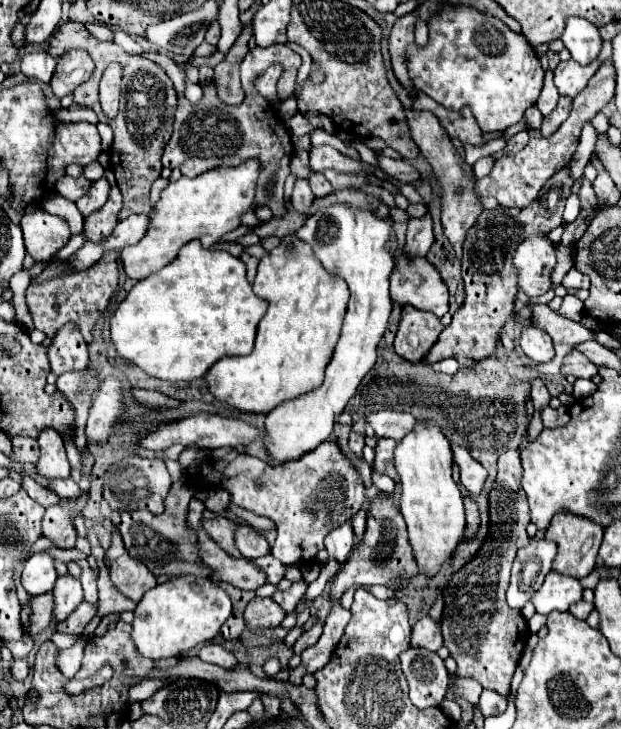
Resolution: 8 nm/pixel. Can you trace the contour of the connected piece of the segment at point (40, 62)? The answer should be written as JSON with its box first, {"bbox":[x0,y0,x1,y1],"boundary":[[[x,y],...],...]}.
{"bbox":[22,51,56,83],"boundary":[[[44,51],[28,53],[26,57],[22,57],[22,73],[30,81],[48,83],[54,69],[56,69],[56,61],[52,57],[48,57],[48,53],[44,53]]]}

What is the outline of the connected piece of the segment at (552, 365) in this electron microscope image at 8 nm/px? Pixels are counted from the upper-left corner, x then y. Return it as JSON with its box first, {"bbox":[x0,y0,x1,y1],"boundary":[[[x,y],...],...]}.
{"bbox":[532,305,594,375],"boundary":[[[534,305],[532,311],[534,311],[532,323],[552,337],[554,349],[556,349],[556,357],[552,361],[540,365],[538,371],[546,373],[546,375],[558,375],[562,369],[562,363],[564,363],[564,357],[574,349],[574,345],[594,339],[594,333],[590,329],[582,327],[580,323],[554,313],[548,305]]]}

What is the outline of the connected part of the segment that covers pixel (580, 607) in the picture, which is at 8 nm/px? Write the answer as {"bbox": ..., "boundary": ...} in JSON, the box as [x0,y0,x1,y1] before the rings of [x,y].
{"bbox":[570,601,594,619],"boundary":[[[578,601],[578,603],[570,605],[570,613],[578,619],[586,619],[592,609],[594,609],[594,603],[586,603],[586,601]]]}

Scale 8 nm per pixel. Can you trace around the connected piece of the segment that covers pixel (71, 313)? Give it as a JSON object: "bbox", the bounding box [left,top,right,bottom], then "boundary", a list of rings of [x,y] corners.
{"bbox":[26,251,118,343],"boundary":[[[106,251],[98,263],[94,263],[88,271],[70,271],[62,273],[54,279],[32,283],[26,289],[26,303],[32,313],[36,329],[46,333],[46,337],[56,337],[56,333],[72,323],[80,329],[86,343],[92,343],[92,329],[100,315],[106,311],[110,297],[118,287],[118,251]]]}

